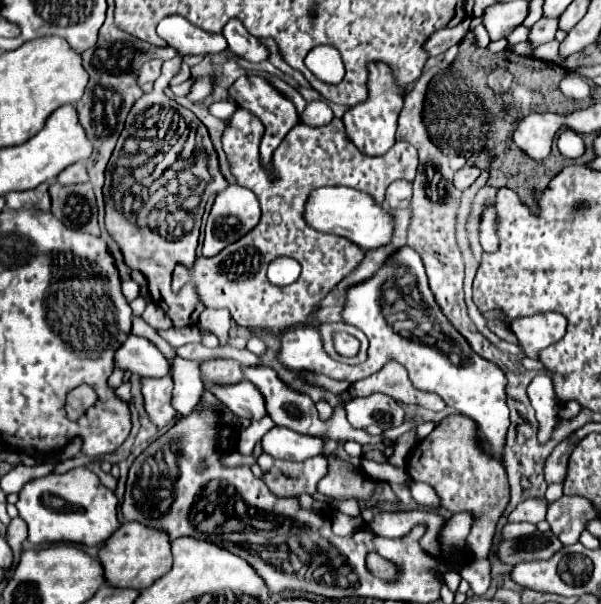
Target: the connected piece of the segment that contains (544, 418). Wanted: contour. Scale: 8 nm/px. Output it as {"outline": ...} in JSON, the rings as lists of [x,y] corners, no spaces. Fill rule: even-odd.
{"outline":[[[536,376],[529,384],[527,394],[539,421],[539,443],[545,445],[551,439],[553,427],[557,423],[557,401],[552,379],[548,376]]]}

